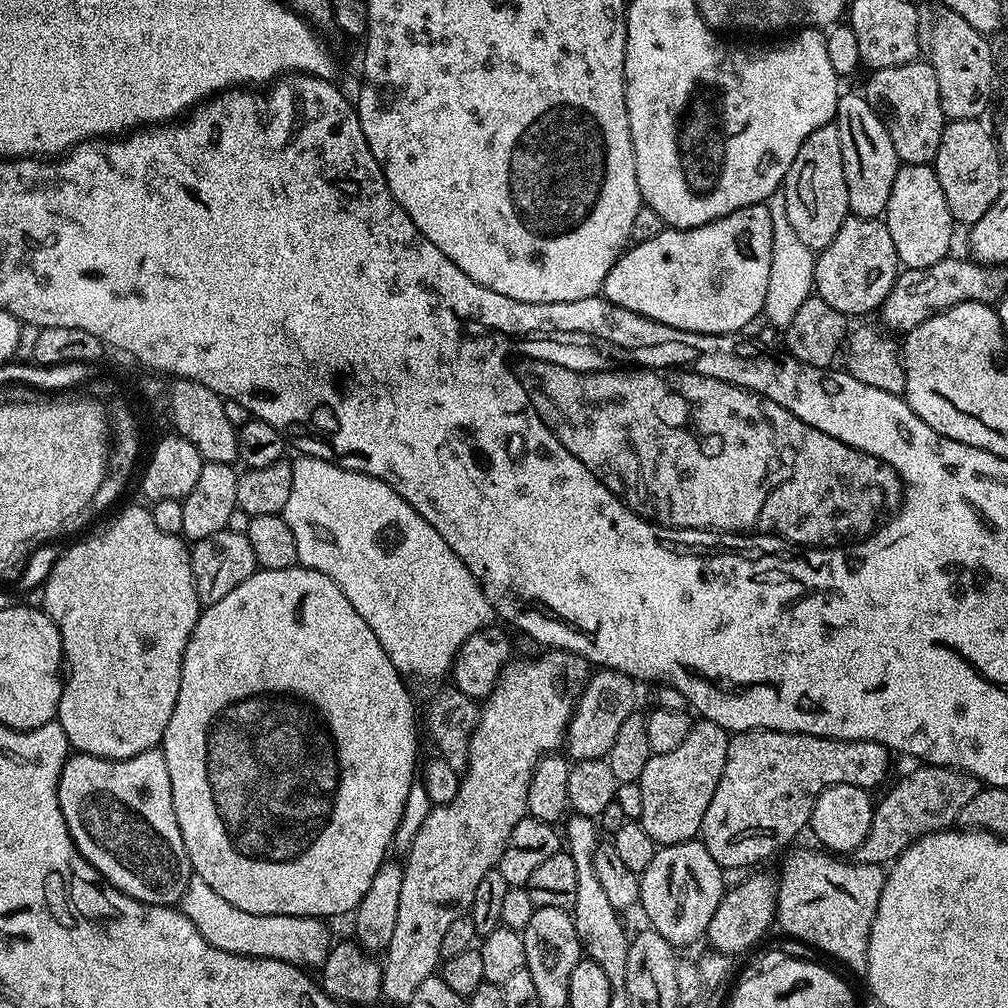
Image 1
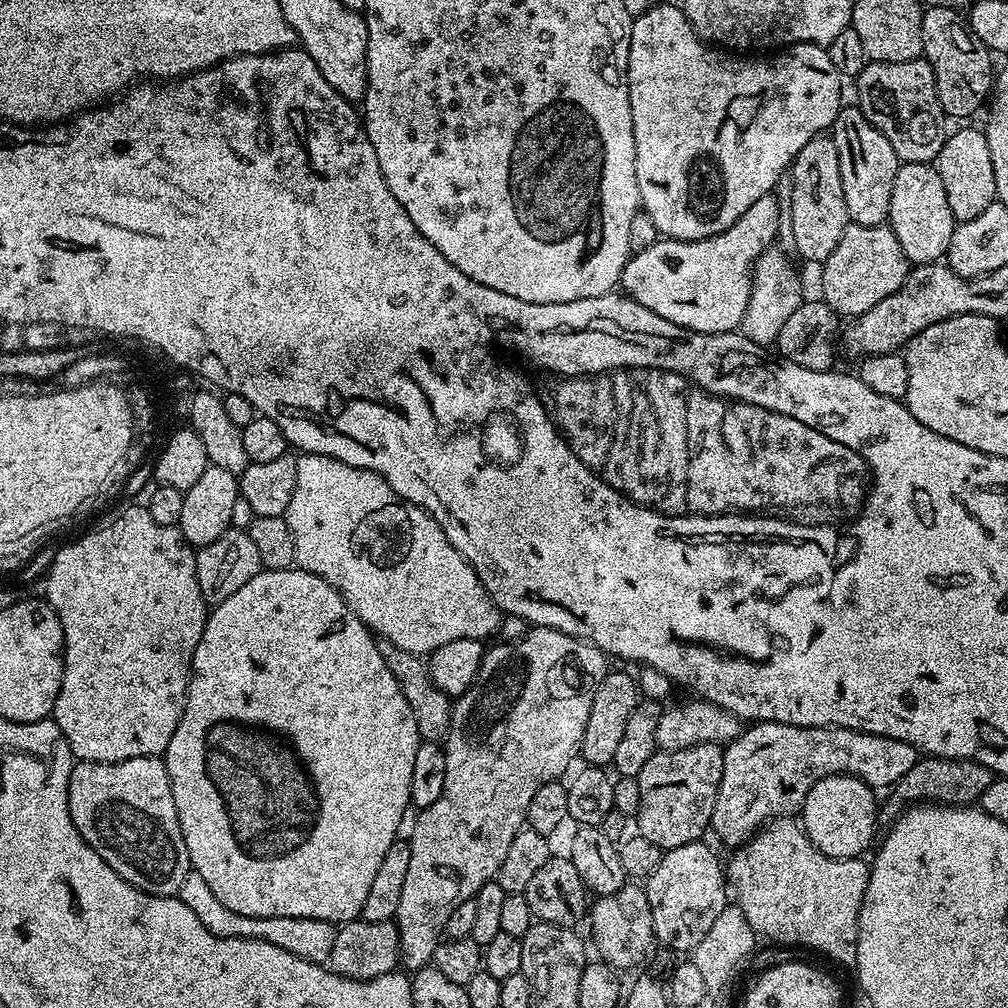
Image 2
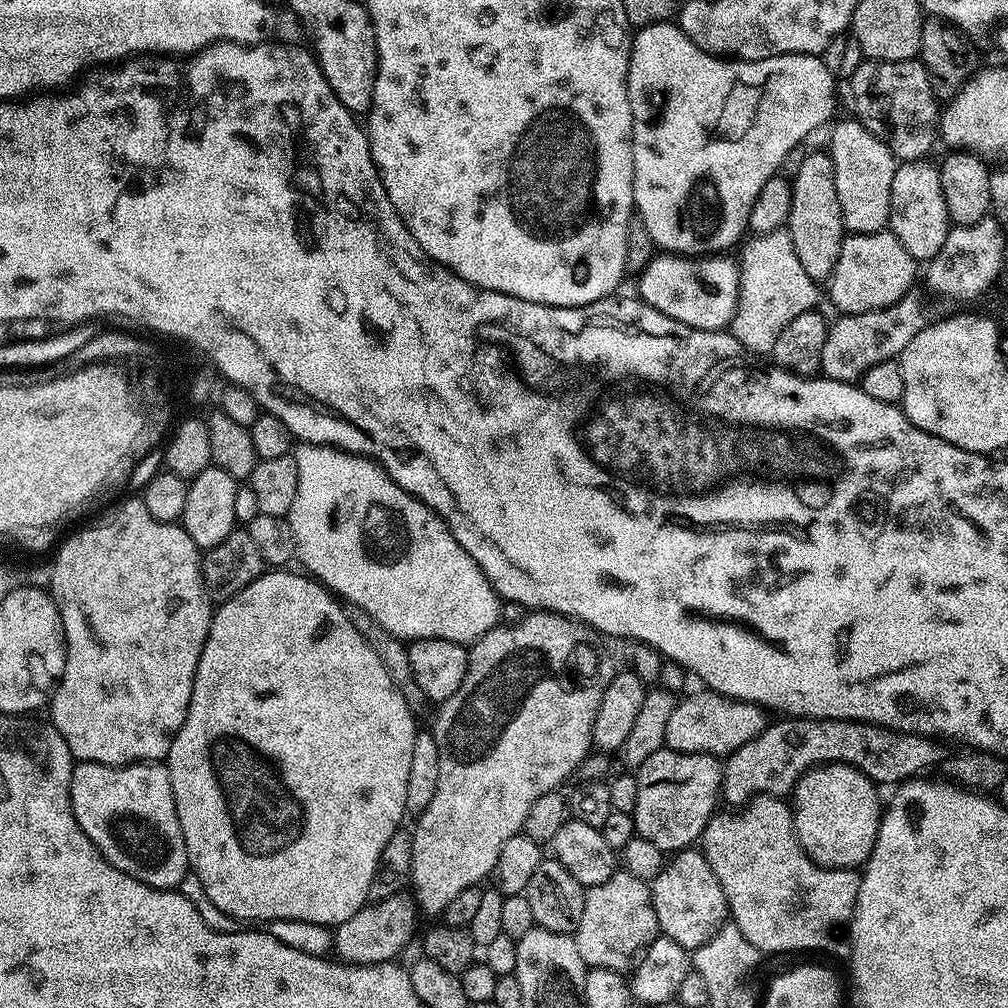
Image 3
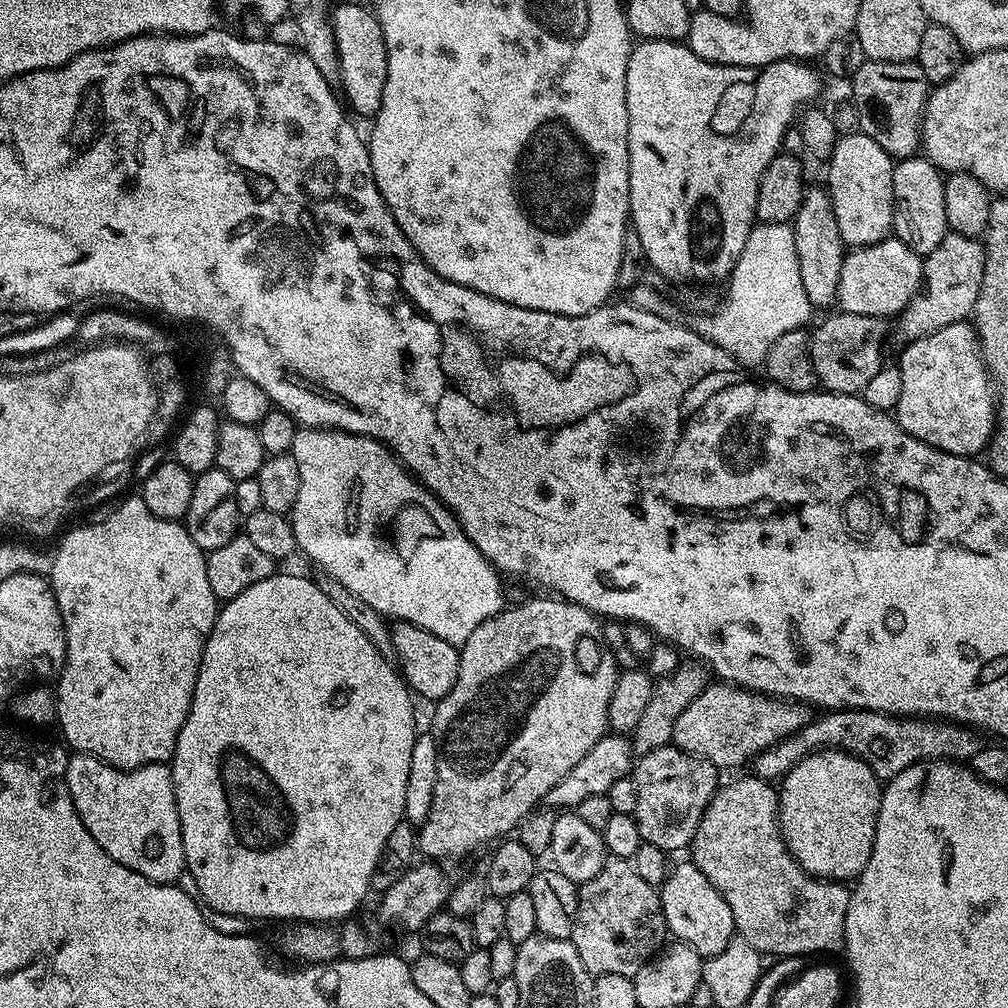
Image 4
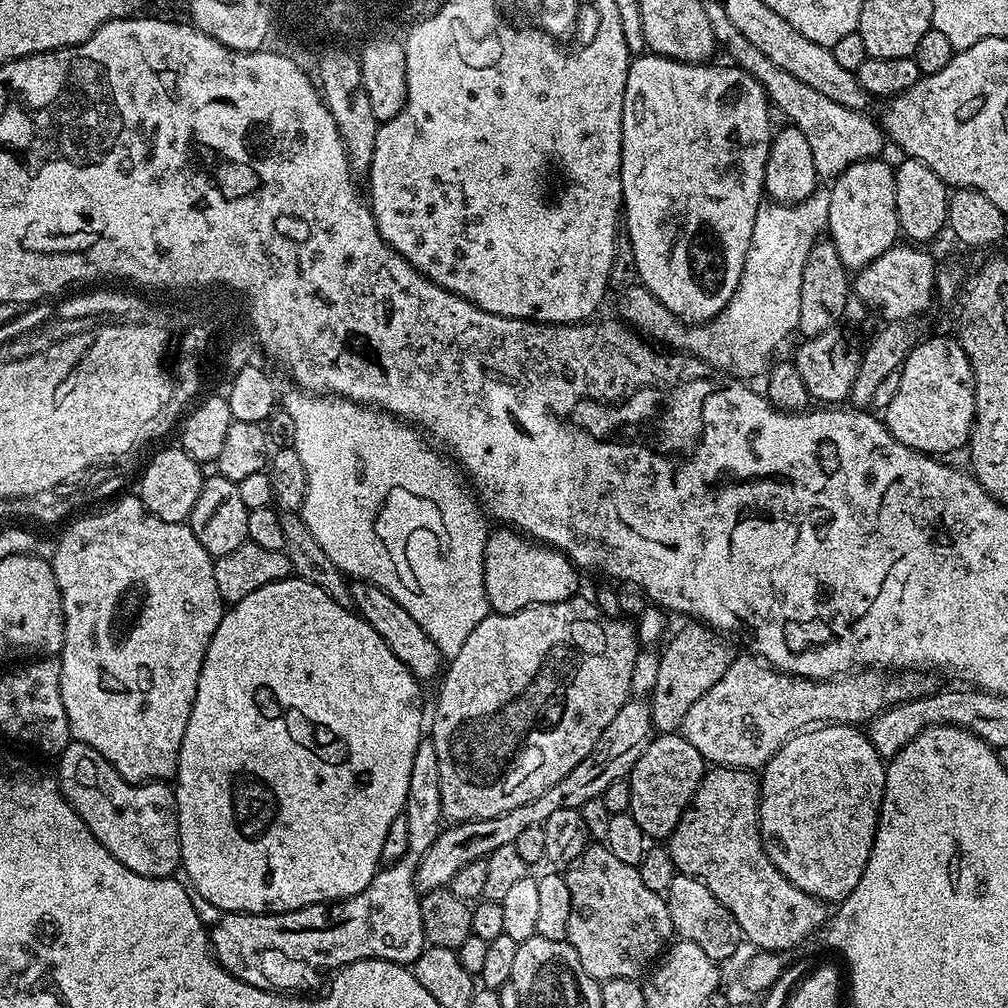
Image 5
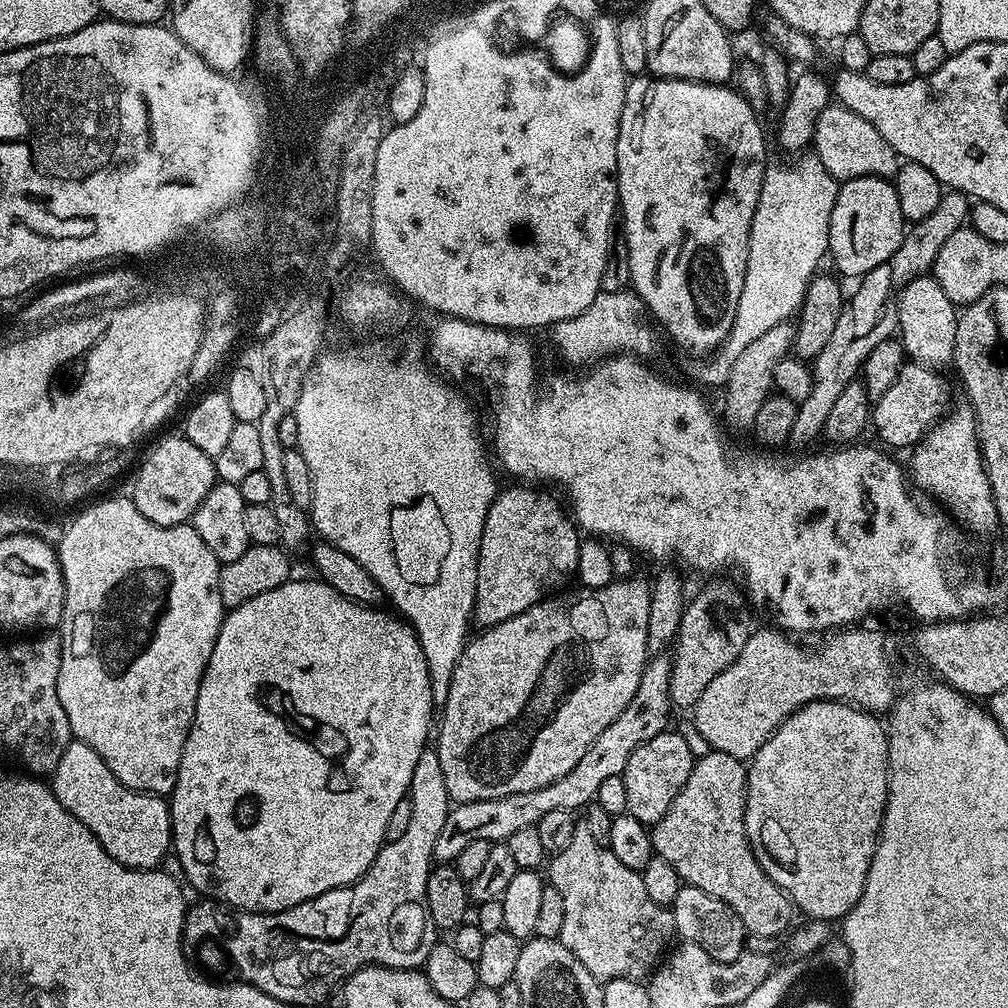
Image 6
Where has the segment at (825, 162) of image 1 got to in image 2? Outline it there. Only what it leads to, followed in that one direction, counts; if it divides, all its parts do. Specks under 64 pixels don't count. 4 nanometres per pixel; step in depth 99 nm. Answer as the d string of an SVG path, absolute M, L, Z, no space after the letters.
M821 134L810 138L792 160L790 169L790 226L794 230L794 252L816 266L834 254L842 230L850 222L846 214L846 198L842 194L842 174L838 166L838 146L831 135Z

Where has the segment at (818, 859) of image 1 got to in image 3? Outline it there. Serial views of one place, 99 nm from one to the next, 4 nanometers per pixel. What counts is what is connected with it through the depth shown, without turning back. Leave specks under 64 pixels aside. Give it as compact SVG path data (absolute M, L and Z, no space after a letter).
M756 796L739 810L724 811L728 812L722 813L723 811L721 811L719 814L713 815L708 825L704 827L702 851L710 862L710 870L714 870L714 878L718 878L724 896L728 899L730 920L738 926L742 934L746 936L746 940L752 943L760 954L766 954L766 952L833 952L836 956L847 957L850 952L850 940L846 935L846 929L851 925L852 915L856 909L861 873L851 868L821 868L820 865L815 864L804 851L800 839L796 836L791 807L781 797Z

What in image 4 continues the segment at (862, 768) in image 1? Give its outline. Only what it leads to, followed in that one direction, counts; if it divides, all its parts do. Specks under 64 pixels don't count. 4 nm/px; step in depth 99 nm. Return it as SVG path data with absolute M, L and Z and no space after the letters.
M845 708L828 710L817 718L809 719L802 730L779 740L765 752L756 755L751 761L751 771L760 780L779 781L802 758L811 752L821 752L823 748L839 748L857 756L882 782L892 780L906 766L921 764L923 760L946 760L949 762L968 762L982 747L982 736L977 729L963 724L954 724L935 718L909 718L906 716L887 716L884 712L871 712L869 708Z

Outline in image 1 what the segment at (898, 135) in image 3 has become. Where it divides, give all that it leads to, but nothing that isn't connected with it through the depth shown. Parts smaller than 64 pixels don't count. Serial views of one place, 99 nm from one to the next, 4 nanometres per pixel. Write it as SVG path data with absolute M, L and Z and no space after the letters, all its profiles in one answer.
M926 62L877 68L871 73L862 94L878 114L894 142L900 161L906 164L932 164L938 154L938 142L946 117L938 94L938 78Z

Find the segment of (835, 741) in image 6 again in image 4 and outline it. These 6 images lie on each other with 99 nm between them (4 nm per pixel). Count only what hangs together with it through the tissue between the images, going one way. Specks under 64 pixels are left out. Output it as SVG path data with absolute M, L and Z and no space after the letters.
M839 748L811 752L779 781L780 833L792 857L811 876L852 882L870 862L880 809L882 781L857 756Z

